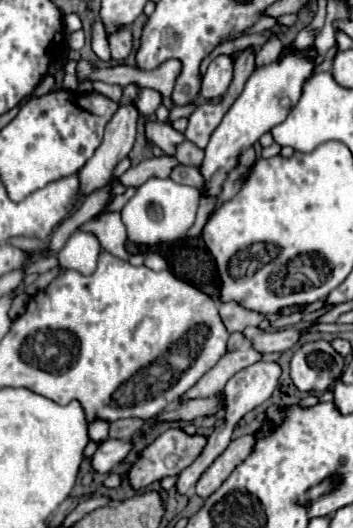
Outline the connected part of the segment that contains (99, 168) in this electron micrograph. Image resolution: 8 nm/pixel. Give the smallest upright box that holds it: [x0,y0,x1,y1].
[78,86,138,196]

